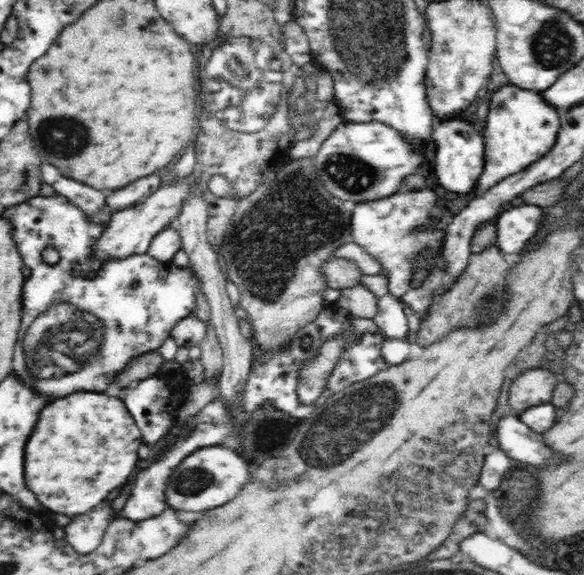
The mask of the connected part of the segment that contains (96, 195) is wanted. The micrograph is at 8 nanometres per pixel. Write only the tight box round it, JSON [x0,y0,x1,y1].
[40,164,114,224]

